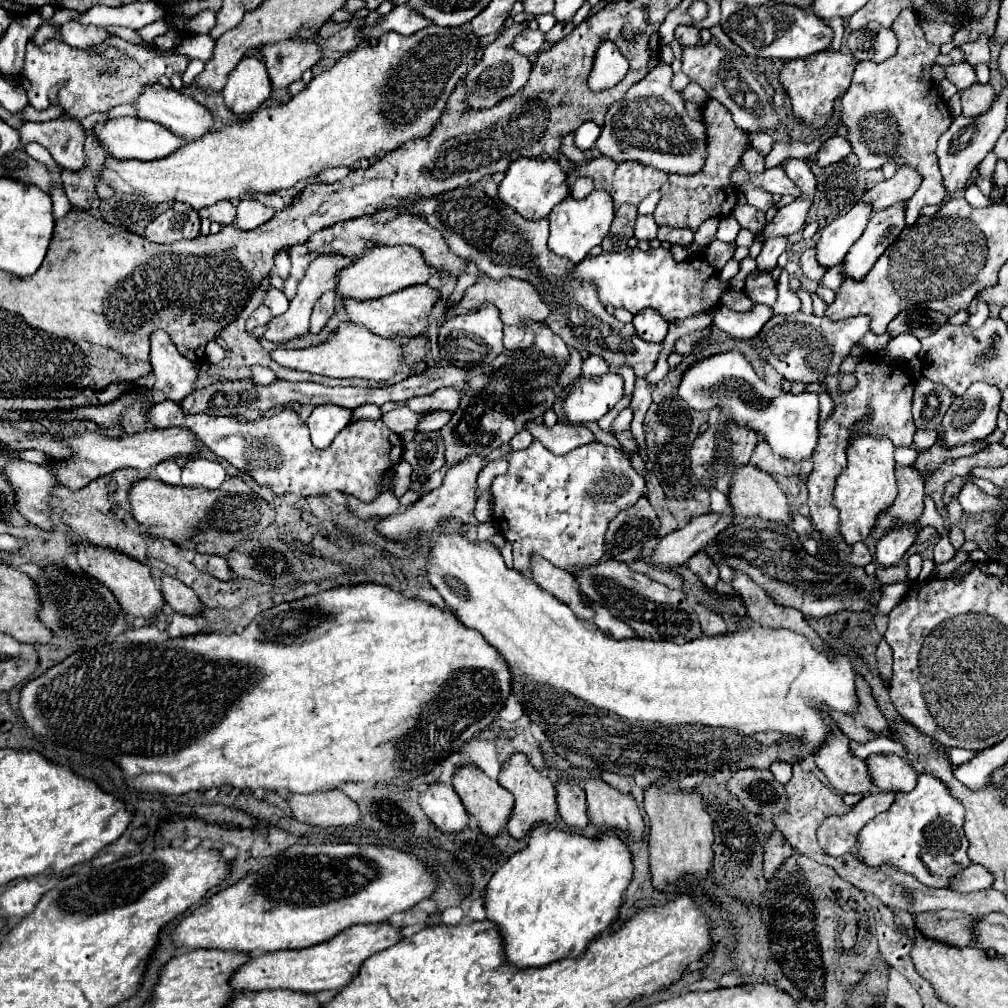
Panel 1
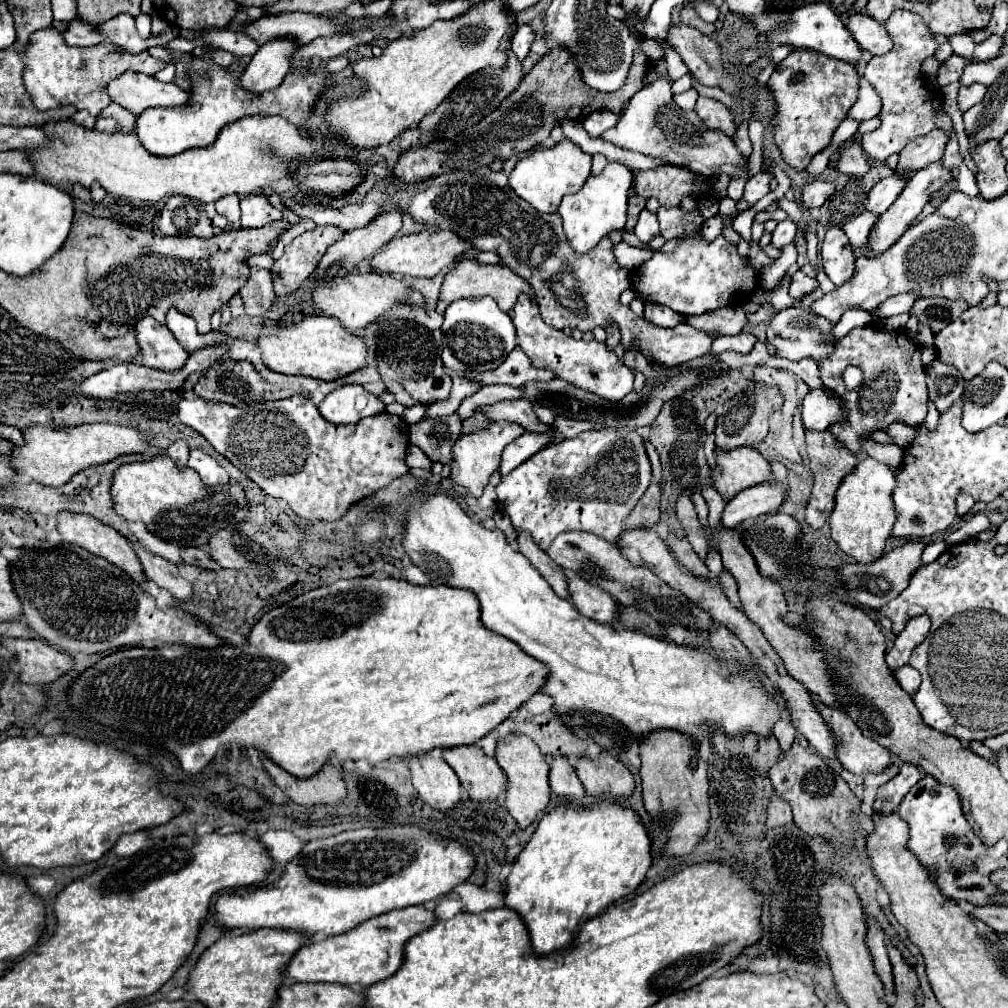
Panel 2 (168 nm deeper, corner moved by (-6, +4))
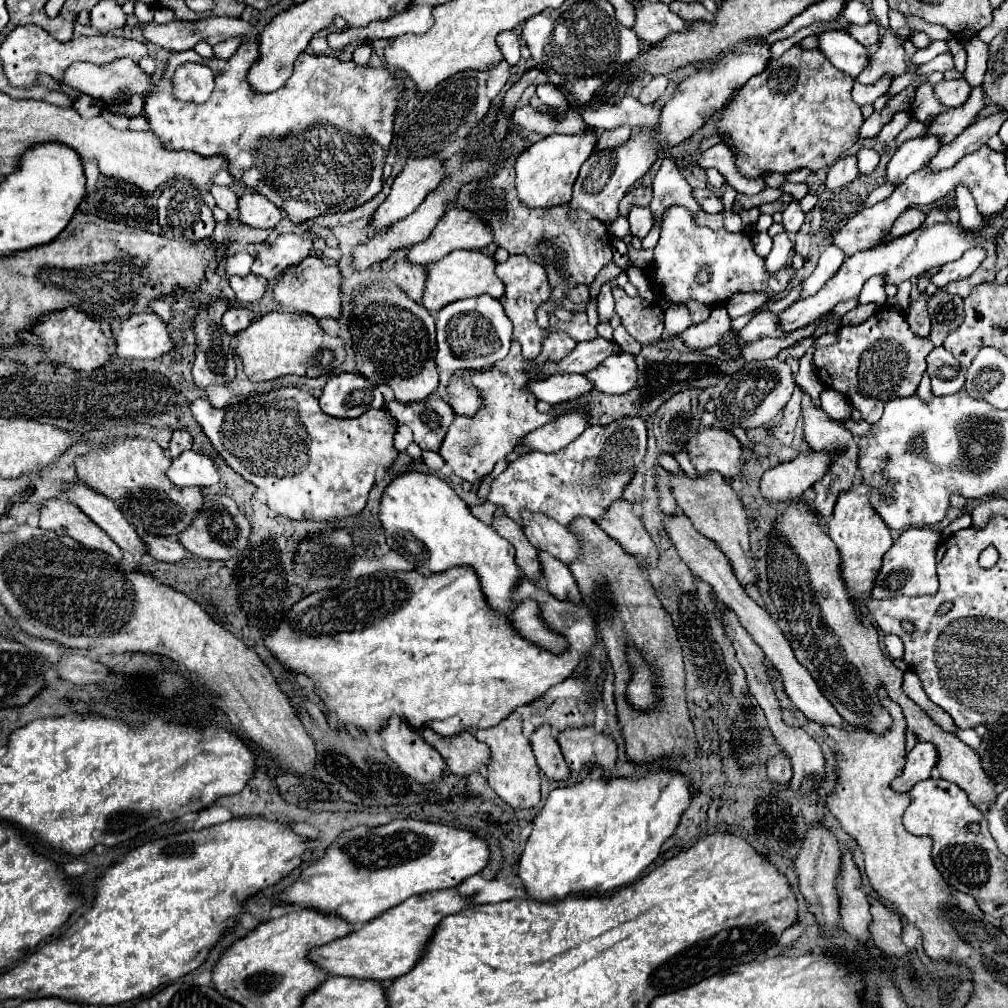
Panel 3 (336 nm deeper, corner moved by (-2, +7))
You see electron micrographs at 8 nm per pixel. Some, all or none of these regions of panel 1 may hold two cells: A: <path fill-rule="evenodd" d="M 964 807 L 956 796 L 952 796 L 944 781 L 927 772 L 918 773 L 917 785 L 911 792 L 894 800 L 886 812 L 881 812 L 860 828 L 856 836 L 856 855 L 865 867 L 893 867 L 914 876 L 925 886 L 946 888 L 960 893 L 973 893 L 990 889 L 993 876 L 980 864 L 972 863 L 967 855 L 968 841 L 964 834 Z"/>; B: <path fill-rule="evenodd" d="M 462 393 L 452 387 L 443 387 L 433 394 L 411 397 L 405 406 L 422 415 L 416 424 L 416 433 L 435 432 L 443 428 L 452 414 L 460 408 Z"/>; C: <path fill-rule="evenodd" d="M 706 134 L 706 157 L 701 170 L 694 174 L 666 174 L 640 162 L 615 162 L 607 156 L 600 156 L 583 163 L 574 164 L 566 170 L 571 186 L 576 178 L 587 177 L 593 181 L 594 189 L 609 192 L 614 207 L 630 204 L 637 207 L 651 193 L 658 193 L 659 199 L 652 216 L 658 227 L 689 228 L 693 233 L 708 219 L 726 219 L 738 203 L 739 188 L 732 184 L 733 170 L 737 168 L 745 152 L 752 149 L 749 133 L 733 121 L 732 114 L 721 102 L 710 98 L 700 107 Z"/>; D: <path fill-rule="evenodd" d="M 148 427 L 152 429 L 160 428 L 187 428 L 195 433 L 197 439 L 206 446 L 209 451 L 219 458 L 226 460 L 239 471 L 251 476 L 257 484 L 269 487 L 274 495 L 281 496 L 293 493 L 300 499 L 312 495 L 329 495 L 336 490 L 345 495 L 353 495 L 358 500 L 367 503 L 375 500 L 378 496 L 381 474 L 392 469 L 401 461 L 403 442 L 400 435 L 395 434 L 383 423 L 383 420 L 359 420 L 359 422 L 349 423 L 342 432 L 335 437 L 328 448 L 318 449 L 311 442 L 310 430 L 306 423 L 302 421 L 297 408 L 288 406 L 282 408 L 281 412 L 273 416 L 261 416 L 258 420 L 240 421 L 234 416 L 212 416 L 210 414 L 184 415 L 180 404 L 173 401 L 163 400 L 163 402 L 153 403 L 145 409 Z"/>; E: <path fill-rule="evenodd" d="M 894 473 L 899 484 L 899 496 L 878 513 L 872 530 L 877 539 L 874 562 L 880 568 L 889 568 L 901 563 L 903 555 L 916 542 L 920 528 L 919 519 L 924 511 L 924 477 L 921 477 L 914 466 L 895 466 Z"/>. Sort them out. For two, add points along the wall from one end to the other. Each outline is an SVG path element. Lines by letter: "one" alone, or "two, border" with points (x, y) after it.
A: two, border (971, 863), (955, 873), (948, 880), (948, 886)
B: two, border (452, 413), (436, 410), (422, 415)
C: one
D: one
E: two, border (918, 528), (916, 526), (904, 526), (901, 529), (891, 530), (877, 539)

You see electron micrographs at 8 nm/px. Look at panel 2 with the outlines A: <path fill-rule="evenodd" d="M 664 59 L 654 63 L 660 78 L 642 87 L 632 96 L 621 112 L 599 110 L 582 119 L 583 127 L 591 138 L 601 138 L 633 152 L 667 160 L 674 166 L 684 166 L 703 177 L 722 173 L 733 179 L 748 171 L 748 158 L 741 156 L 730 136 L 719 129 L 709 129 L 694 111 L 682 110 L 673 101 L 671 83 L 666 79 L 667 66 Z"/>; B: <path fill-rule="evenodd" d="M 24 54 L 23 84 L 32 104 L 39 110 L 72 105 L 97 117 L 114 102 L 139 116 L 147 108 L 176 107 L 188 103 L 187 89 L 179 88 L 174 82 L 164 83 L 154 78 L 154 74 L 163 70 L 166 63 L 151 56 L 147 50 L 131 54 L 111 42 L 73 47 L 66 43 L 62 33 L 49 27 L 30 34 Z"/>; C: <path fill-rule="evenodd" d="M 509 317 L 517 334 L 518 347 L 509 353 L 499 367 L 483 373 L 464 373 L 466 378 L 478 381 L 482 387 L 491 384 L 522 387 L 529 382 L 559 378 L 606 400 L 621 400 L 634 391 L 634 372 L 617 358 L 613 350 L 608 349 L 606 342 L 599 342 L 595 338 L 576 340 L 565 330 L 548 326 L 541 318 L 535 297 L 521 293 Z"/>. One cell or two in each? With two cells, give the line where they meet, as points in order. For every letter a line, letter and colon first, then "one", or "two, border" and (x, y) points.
A: two, border (626, 105), (617, 122), (600, 137)
B: two, border (153, 76), (138, 70), (126, 69), (112, 79), (104, 89), (112, 101)
C: two, border (519, 346), (536, 367), (547, 367), (557, 377)

